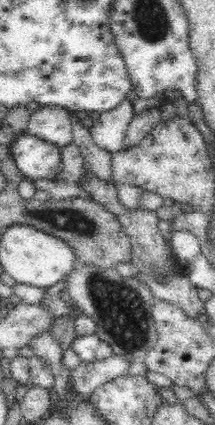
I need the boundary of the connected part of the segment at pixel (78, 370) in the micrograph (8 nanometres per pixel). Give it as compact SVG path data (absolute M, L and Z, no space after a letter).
M116 354L107 359L84 362L71 370L70 389L74 395L80 395L80 399L88 399L90 393L102 383L114 380L126 374L131 364Z

